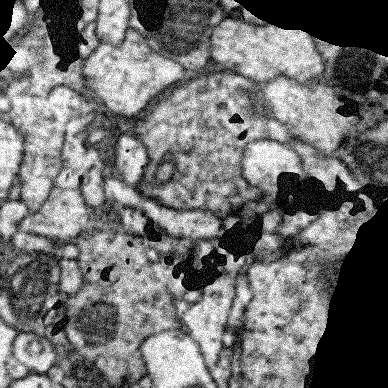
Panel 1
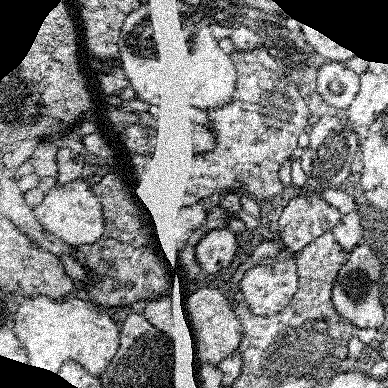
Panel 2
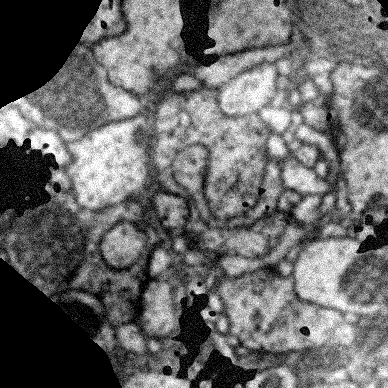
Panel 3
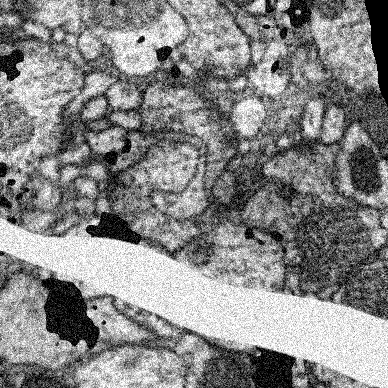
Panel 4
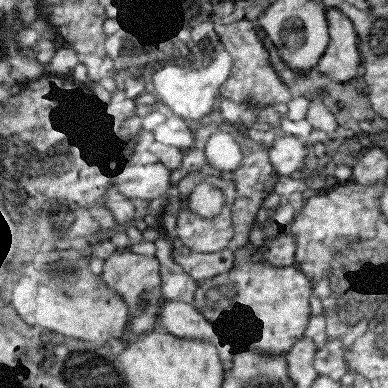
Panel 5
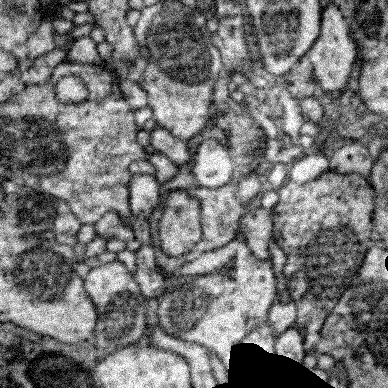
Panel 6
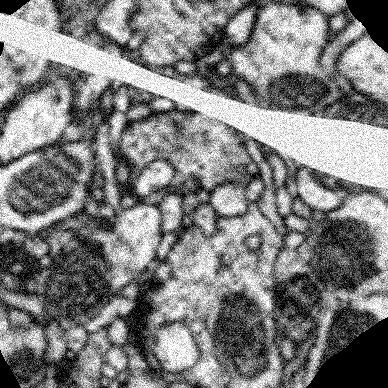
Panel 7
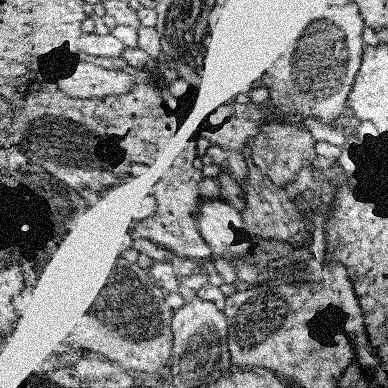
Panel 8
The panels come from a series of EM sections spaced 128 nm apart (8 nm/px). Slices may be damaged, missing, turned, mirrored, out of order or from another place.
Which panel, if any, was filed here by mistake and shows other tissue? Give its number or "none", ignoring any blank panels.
none

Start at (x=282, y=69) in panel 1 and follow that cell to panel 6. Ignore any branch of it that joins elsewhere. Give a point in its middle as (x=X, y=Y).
(x=138, y=379)

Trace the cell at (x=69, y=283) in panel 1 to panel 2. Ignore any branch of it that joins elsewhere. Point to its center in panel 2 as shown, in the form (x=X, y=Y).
(x=299, y=178)

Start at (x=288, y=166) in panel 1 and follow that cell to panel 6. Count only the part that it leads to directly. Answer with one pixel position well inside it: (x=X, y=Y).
(x=122, y=310)

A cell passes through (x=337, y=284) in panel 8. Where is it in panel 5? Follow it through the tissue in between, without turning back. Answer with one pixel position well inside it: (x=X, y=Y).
(x=281, y=252)

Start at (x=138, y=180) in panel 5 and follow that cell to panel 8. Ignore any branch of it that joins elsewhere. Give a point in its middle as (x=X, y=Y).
(x=258, y=263)

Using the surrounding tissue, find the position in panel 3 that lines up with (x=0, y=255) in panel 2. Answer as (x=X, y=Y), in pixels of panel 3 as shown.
(x=254, y=14)

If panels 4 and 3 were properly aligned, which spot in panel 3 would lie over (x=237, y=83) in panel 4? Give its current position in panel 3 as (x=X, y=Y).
(x=218, y=297)

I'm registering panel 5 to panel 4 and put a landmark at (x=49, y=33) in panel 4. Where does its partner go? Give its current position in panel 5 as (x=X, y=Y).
(x=68, y=68)

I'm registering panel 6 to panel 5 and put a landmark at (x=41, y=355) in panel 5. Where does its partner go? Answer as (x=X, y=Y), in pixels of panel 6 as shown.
(x=8, y=351)

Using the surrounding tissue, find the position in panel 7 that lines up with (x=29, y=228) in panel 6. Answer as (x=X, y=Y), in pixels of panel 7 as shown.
(x=317, y=296)

